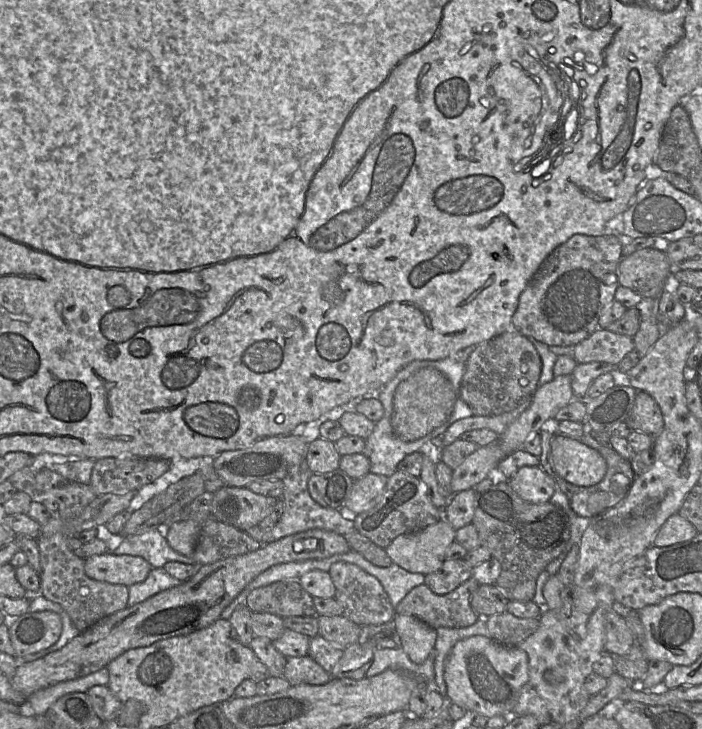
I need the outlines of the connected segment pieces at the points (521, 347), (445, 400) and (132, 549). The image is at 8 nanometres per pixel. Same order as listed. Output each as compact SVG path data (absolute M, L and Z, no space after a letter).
M512 329L475 346L465 365L460 397L477 416L500 415L515 410L524 401L531 403L542 371L536 348L526 336Z
M422 368L401 383L394 394L391 425L397 438L404 442L417 440L441 426L450 416L456 394L447 377L435 368Z
M163 528L147 529L139 534L124 537L112 553L140 556L155 569L163 569L168 562L194 563L192 557L186 557L169 546Z

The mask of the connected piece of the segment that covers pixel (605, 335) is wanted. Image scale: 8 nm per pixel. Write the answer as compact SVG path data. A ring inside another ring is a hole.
M599 329L573 347L578 364L605 362L618 365L634 349L633 338Z

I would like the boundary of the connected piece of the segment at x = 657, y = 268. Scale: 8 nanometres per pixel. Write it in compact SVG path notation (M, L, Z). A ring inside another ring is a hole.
M643 248L622 257L617 269L621 286L631 289L642 298L656 299L674 272L665 251L656 248Z

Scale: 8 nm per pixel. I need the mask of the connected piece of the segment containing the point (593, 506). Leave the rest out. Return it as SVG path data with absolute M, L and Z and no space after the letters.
M585 432L578 440L592 449L595 449L603 456L607 464L605 477L599 483L588 487L571 484L556 474L555 471L553 478L555 480L557 490L567 497L573 512L580 518L592 519L622 501L627 496L636 475L632 469L630 461L623 458L611 446L600 444L589 434L589 432Z

